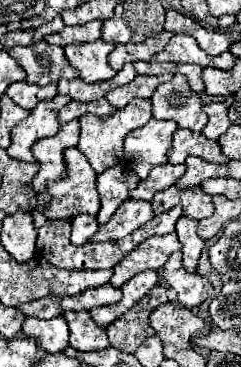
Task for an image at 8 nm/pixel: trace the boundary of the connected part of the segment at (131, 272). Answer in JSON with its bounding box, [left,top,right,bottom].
[111,232,181,288]

